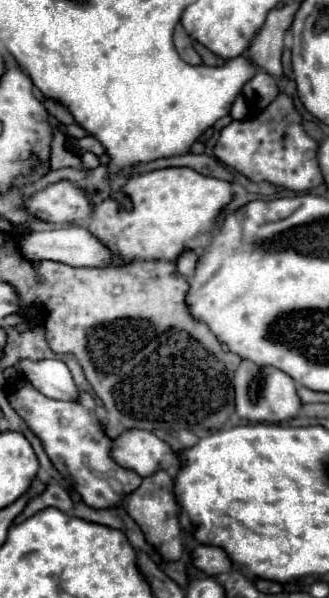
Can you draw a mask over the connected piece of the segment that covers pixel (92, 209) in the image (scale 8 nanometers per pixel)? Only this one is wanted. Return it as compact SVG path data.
M164 168L134 174L120 190L130 198L132 208L122 206L114 198L104 198L96 204L78 184L58 180L32 194L26 200L24 210L42 222L86 228L110 252L114 252L110 266L122 266L136 260L174 262L184 250L202 252L202 248L206 248L206 240L210 240L218 212L232 200L230 182L202 176L192 168Z

